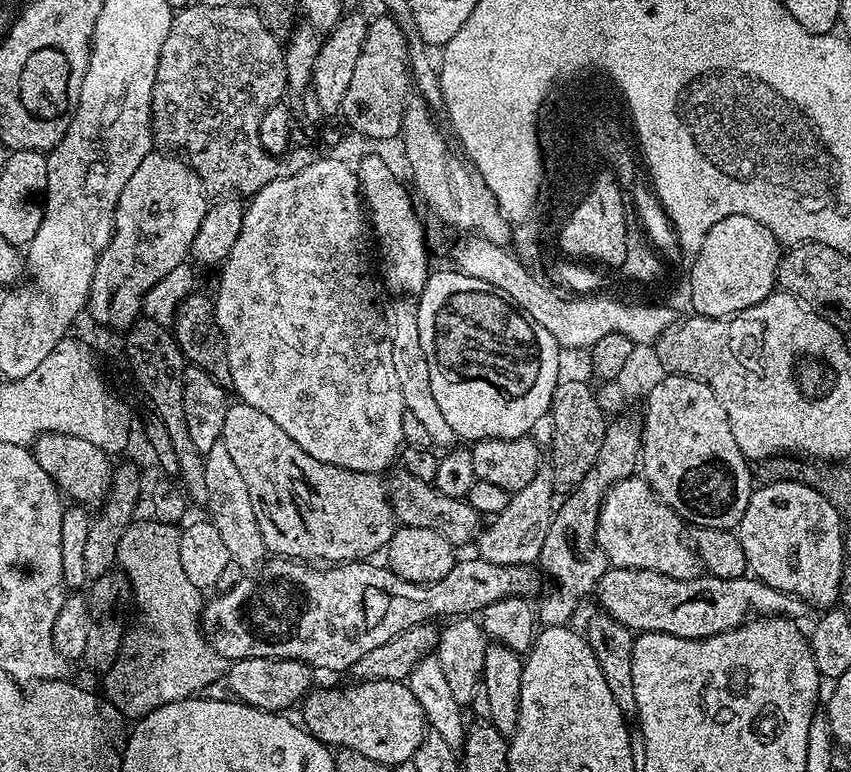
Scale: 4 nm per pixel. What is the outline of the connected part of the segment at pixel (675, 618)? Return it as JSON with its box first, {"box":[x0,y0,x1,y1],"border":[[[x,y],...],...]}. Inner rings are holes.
{"box":[594,567,810,640],"border":[[[609,567],[606,574],[596,584],[594,597],[601,604],[607,615],[612,616],[618,623],[622,623],[633,633],[661,632],[662,634],[674,634],[678,638],[690,638],[701,640],[707,636],[717,636],[723,632],[729,632],[737,628],[749,619],[753,614],[756,616],[786,616],[790,620],[799,621],[800,616],[810,612],[809,605],[802,598],[794,594],[786,594],[782,590],[774,590],[774,586],[764,584],[747,575],[738,578],[718,578],[711,574],[701,574],[683,580],[682,578],[670,578],[661,572],[654,570],[638,570],[637,568]]]}

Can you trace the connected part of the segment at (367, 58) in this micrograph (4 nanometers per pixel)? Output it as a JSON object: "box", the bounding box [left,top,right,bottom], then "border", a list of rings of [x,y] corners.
{"box":[339,14,410,140],"border":[[[387,14],[373,19],[366,30],[366,42],[362,42],[362,54],[358,54],[358,63],[354,65],[354,74],[350,77],[350,86],[346,89],[346,98],[342,98],[339,115],[344,116],[344,124],[353,128],[358,135],[372,140],[393,140],[402,130],[402,118],[410,103],[410,61],[408,59],[409,37],[404,37],[401,21],[393,20]]]}

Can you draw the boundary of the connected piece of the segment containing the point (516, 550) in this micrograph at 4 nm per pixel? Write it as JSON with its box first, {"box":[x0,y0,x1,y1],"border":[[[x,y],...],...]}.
{"box":[474,466,558,566],"border":[[[542,466],[530,483],[522,486],[522,490],[512,493],[510,506],[502,510],[496,516],[491,517],[492,524],[479,533],[474,547],[477,548],[479,559],[496,564],[498,566],[518,566],[519,564],[536,564],[542,554],[542,542],[546,542],[546,530],[550,530],[554,503],[552,504],[552,495],[557,495],[558,489],[556,483],[552,480],[552,469],[548,466]]]}

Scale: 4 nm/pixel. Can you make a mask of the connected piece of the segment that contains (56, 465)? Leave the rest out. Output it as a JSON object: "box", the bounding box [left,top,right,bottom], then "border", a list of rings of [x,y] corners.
{"box":[30,433,114,506],"border":[[[42,433],[31,445],[30,451],[36,455],[33,456],[34,463],[50,474],[52,481],[69,501],[80,506],[103,504],[108,496],[108,488],[112,485],[114,464],[110,456],[98,446],[71,434]]]}

